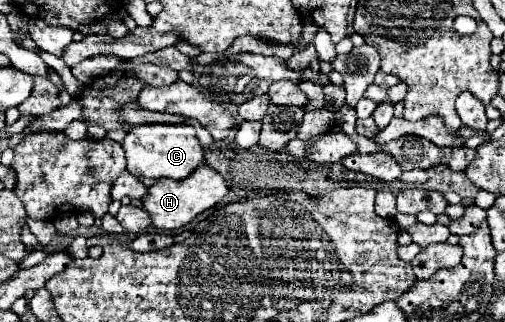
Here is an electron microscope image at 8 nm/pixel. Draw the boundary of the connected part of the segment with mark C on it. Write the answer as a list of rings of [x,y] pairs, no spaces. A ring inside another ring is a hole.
[[[141,124],[133,126],[133,130],[125,136],[123,142],[127,170],[133,176],[143,178],[173,178],[185,180],[199,164],[203,164],[203,150],[195,136],[193,126],[171,126],[171,124]]]

